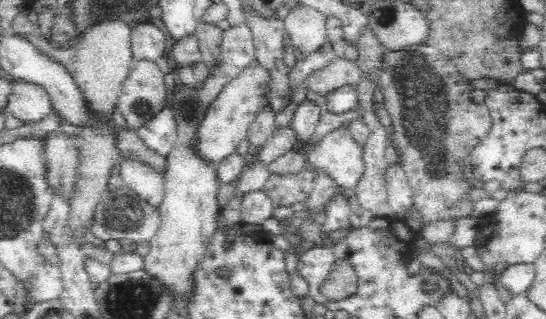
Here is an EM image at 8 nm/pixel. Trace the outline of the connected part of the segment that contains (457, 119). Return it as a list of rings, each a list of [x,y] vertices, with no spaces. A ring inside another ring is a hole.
[[[428,44],[407,46],[398,51],[382,47],[380,63],[372,69],[363,69],[357,61],[336,56],[328,65],[312,73],[306,83],[309,89],[327,96],[340,88],[356,88],[364,80],[370,80],[372,86],[380,89],[384,97],[384,106],[390,114],[393,126],[396,128],[395,141],[397,151],[402,152],[402,166],[412,189],[413,205],[418,210],[422,228],[430,223],[438,221],[452,221],[458,218],[466,218],[475,213],[475,203],[468,201],[466,192],[472,187],[459,170],[457,162],[464,159],[472,148],[482,141],[482,138],[490,133],[492,116],[485,104],[476,104],[471,97],[472,88],[468,80],[460,75],[456,64],[445,57],[438,48]]]

